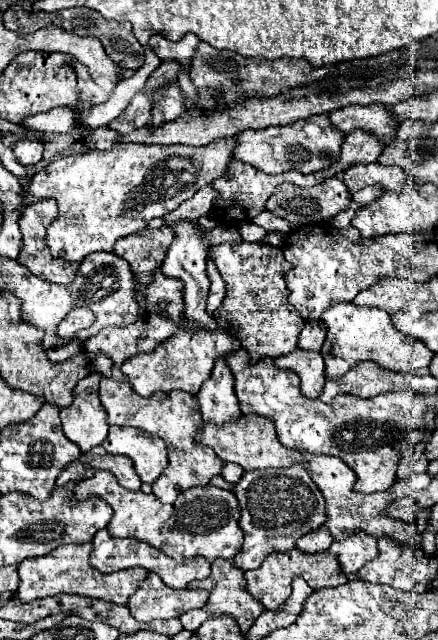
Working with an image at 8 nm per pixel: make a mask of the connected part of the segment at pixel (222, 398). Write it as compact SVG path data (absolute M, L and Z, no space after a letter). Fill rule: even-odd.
M224 360L216 362L212 376L202 384L196 398L198 398L204 422L224 426L228 422L236 422L242 418L242 412L238 408L238 400L234 394L234 378Z

